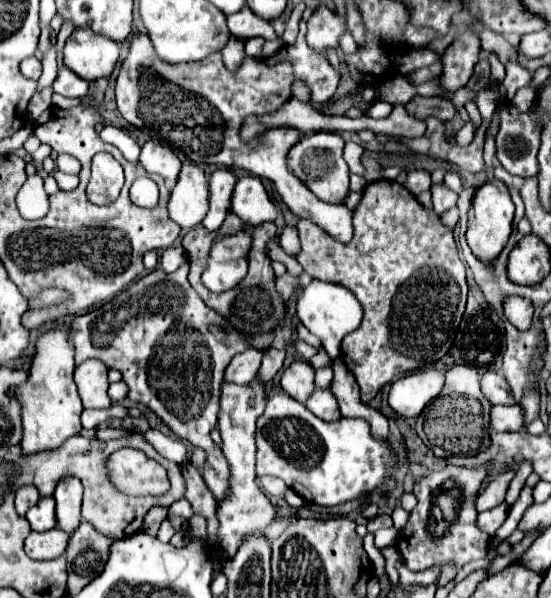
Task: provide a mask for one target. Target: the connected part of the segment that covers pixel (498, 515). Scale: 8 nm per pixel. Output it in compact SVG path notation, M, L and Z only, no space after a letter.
M501 503L501 505L497 505L497 507L489 509L489 511L479 513L479 517L477 517L479 529L483 529L489 537L493 537L495 531L499 529L499 525L507 519L507 509L509 509L509 505Z

